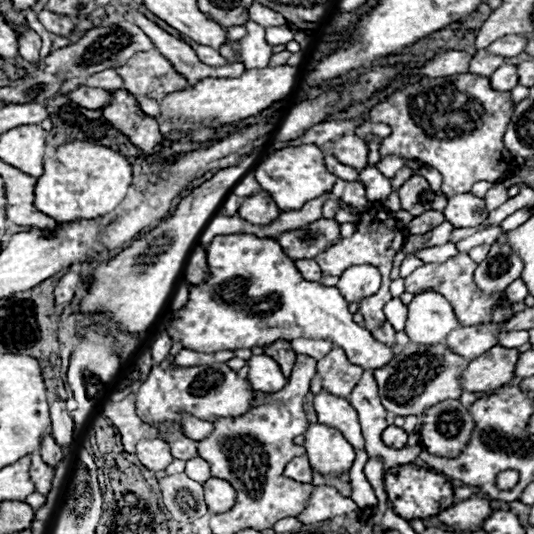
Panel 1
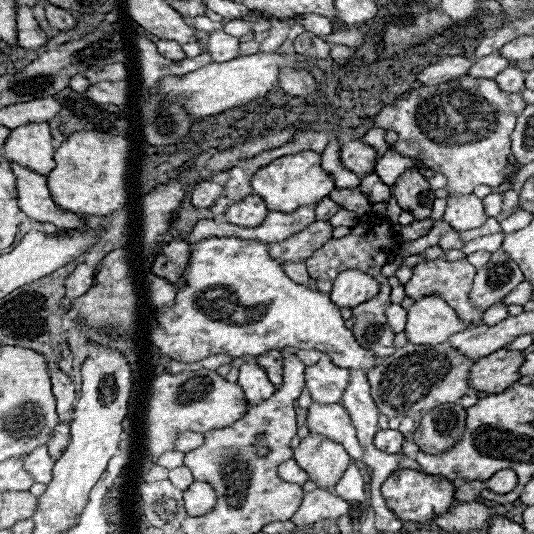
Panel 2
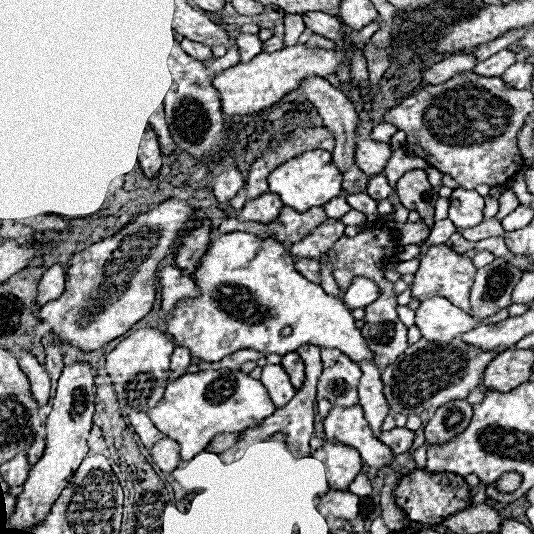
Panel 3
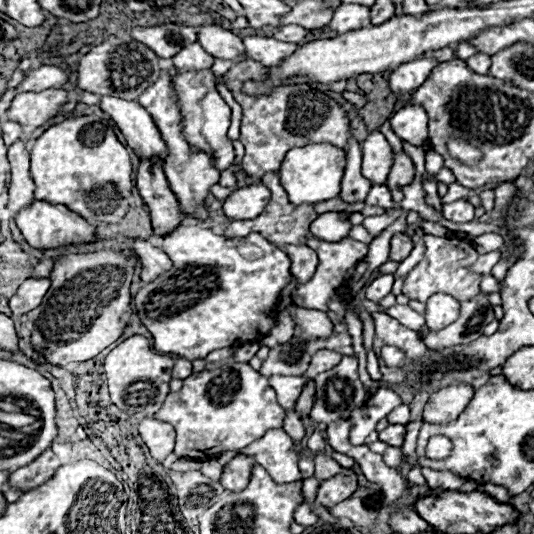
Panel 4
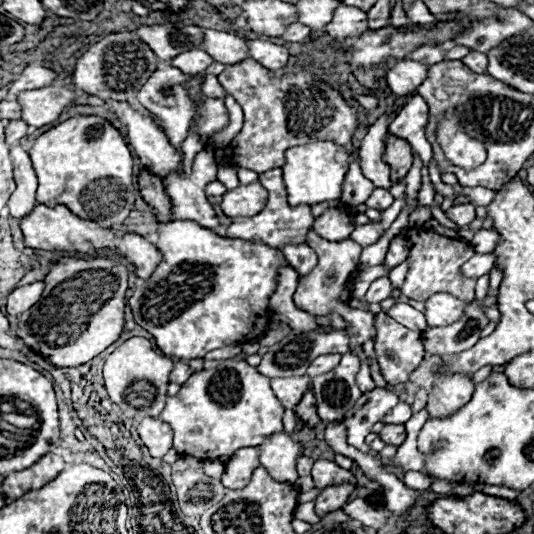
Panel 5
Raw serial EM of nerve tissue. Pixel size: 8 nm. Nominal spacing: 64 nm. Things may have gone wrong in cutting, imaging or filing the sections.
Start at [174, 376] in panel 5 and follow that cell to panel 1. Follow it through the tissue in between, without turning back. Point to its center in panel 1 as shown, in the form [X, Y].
[160, 351]

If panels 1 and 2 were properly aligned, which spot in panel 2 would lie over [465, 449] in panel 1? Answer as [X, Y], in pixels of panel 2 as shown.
[463, 451]

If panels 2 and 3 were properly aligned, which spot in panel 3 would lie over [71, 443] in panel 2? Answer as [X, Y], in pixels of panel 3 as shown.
[46, 444]

